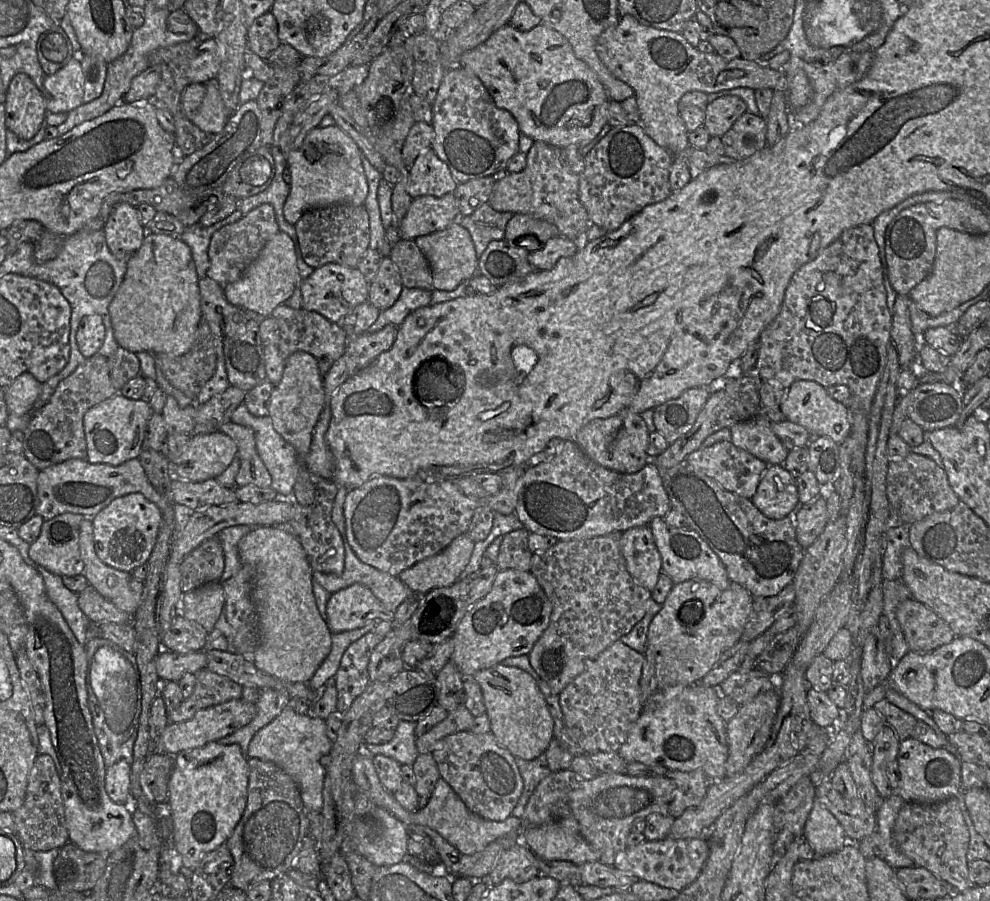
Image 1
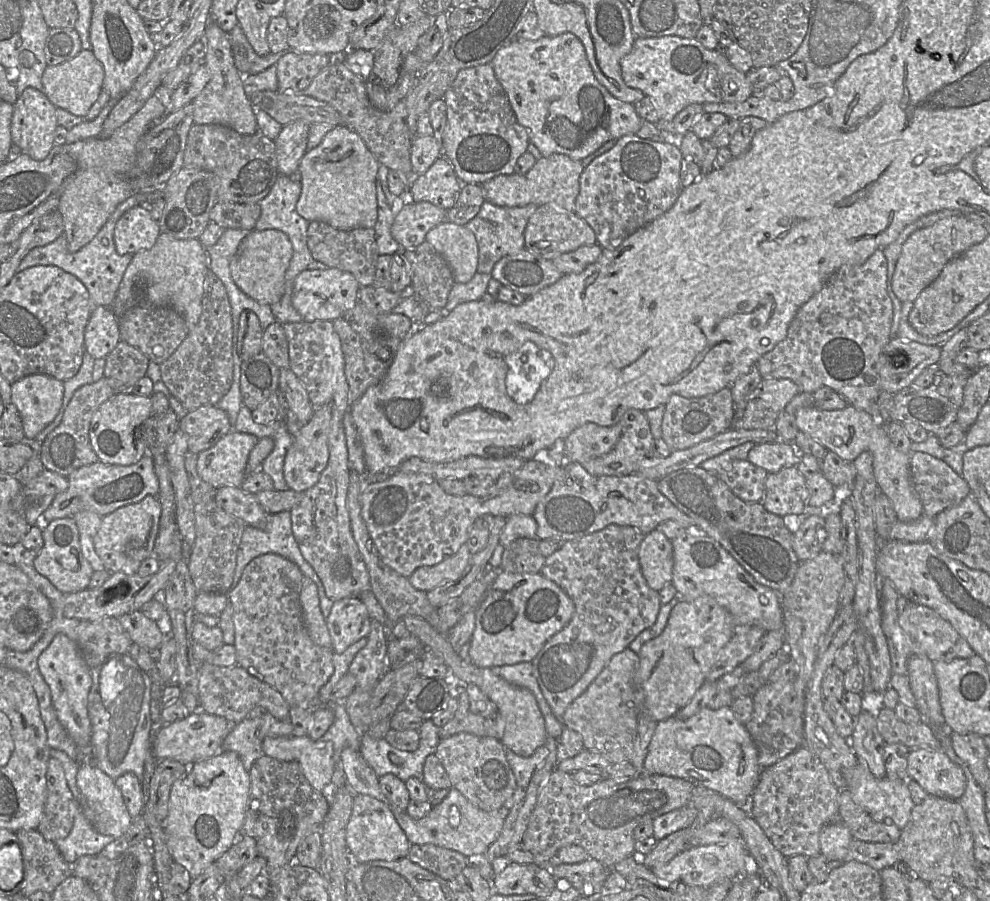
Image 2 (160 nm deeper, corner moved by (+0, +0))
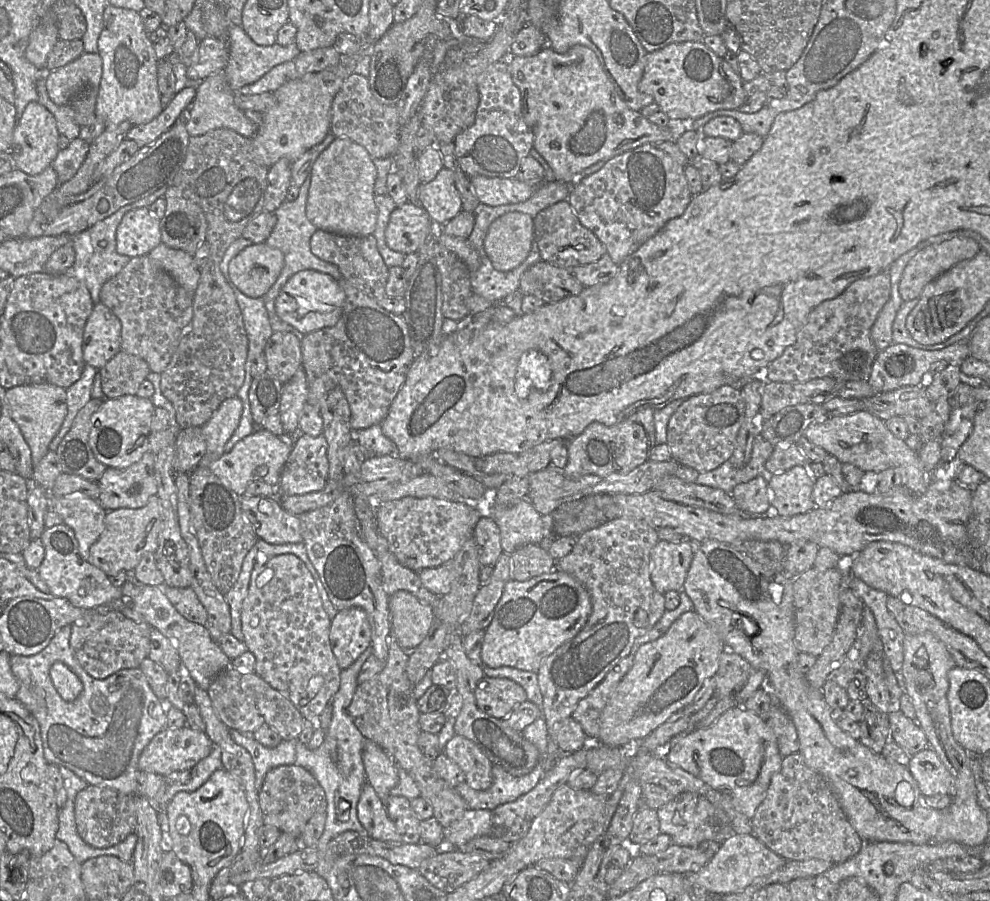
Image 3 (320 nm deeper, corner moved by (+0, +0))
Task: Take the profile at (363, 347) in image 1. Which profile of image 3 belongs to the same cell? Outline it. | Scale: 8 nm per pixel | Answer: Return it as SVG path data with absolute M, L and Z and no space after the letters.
M341 279L338 282L345 293L342 315L334 326L304 335L301 341L302 366L308 381L307 403L319 411L328 393L339 387L349 403L351 429L356 431L380 424L387 416L393 400L405 383L414 361L414 353L402 315L395 315L380 307L374 299L346 280Z

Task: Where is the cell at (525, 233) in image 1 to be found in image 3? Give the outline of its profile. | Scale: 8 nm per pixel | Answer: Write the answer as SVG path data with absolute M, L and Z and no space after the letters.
M566 200L540 211L536 215L534 240L538 246L541 260L567 270L596 262L607 253L603 243L592 231L581 224L572 206Z

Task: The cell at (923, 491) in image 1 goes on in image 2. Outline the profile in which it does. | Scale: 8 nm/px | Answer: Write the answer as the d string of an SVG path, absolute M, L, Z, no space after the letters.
M924 452L911 453L910 474L923 514L931 518L959 505L970 493L967 482L949 465Z

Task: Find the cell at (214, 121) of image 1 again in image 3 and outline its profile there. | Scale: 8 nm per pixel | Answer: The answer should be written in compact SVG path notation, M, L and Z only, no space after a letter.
M224 70L203 79L197 86L195 98L187 111L186 128L190 136L200 136L211 130L227 128L242 136L253 138L259 126L249 120L244 111L236 106L234 94L228 85Z

